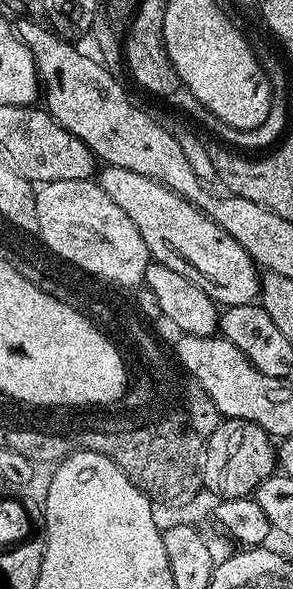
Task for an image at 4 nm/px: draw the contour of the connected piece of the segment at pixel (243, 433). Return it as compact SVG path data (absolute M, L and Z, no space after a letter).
M222 418L219 429L215 429L215 433L211 433L207 437L206 453L203 481L206 488L209 491L213 490L217 497L221 499L238 499L244 495L252 496L256 492L257 486L268 475L274 474L277 467L277 452L274 440L259 425L242 419Z

